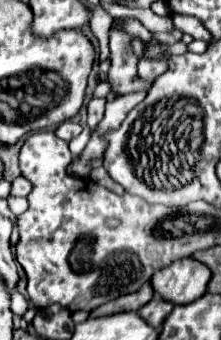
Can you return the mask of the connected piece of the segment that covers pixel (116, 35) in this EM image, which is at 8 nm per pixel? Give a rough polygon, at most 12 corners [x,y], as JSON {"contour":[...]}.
{"contour":[[110,30],[108,78],[118,94],[148,92],[130,36]]}

